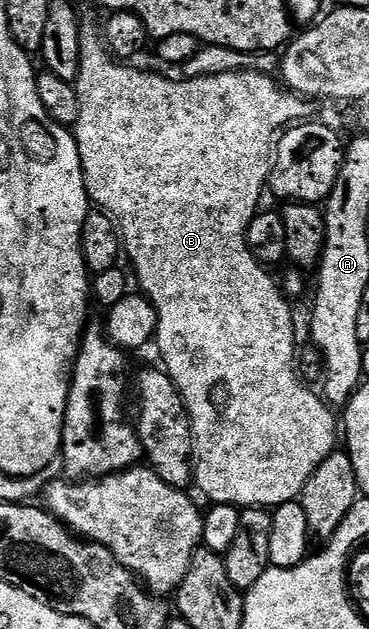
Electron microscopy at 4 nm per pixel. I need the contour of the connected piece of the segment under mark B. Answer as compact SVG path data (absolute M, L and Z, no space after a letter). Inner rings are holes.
M88 24L82 26L82 39L80 40L80 68L78 69L78 77L76 79L76 89L78 91L78 99L80 100L80 116L78 122L72 127L74 138L78 142L78 151L80 152L80 160L82 161L82 171L84 172L84 180L86 181L86 191L90 194L90 201L97 209L107 213L114 219L122 239L125 257L130 257L130 262L134 265L134 274L138 277L141 293L149 298L151 304L156 308L156 316L158 317L158 332L156 335L156 347L162 353L161 365L164 367L165 373L169 374L174 386L180 392L182 402L186 406L186 411L190 413L190 433L194 436L194 477L193 485L199 486L204 493L211 499L211 503L217 504L223 502L229 506L237 506L239 508L277 508L285 504L285 502L293 502L299 497L304 488L304 484L308 484L310 477L316 472L316 468L320 468L320 464L324 464L324 460L328 460L328 456L334 453L340 442L340 422L334 419L335 411L332 409L329 402L322 397L317 389L311 388L307 383L303 382L296 369L296 345L294 346L294 314L290 311L291 299L284 293L283 287L274 283L274 278L269 269L254 259L252 252L246 243L246 233L248 232L248 224L253 220L255 214L259 213L260 205L258 201L262 198L262 193L265 195L268 190L268 179L270 177L270 163L272 161L272 147L275 145L276 139L281 135L282 131L287 129L291 124L297 124L303 120L309 119L311 103L307 101L301 94L294 93L293 90L286 89L285 85L279 84L271 75L261 74L255 70L237 70L228 71L226 74L209 75L207 78L187 78L177 82L174 78L161 78L158 74L149 74L146 70L137 70L137 65L127 64L125 61L119 60L110 53L109 49L104 45L103 39L93 30Z

